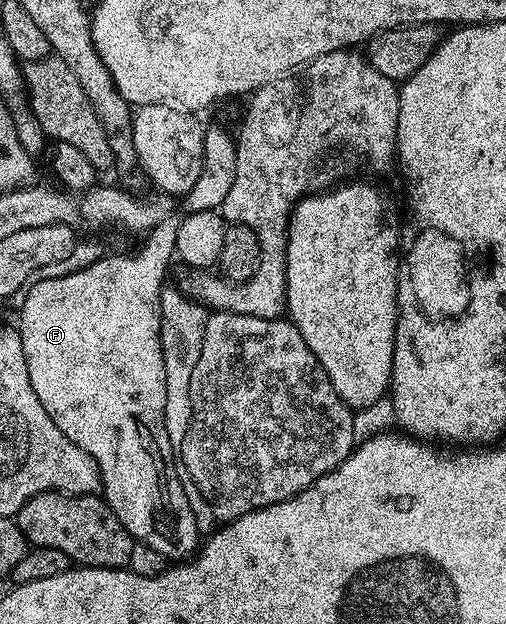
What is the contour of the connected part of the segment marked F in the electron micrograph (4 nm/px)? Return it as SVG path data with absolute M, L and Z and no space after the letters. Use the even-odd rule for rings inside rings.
M167 220L163 228L155 228L152 232L146 233L147 245L140 252L133 253L132 256L104 254L99 260L89 264L87 269L77 270L76 273L65 277L49 278L48 280L36 279L26 289L23 303L18 309L20 312L19 324L17 324L21 346L24 348L25 363L28 367L29 382L32 383L33 391L41 400L42 406L53 418L53 422L57 424L62 434L65 434L65 438L69 438L75 447L85 450L85 453L93 458L99 467L102 480L101 495L113 510L113 514L117 514L117 518L123 523L127 533L138 543L157 551L167 562L186 561L195 555L201 544L199 524L195 521L194 510L191 509L190 499L192 497L183 488L181 472L177 467L177 452L169 442L169 434L165 434L165 358L161 350L161 294L165 287L163 275L166 274L167 267L170 266L175 256L177 230L175 224Z

